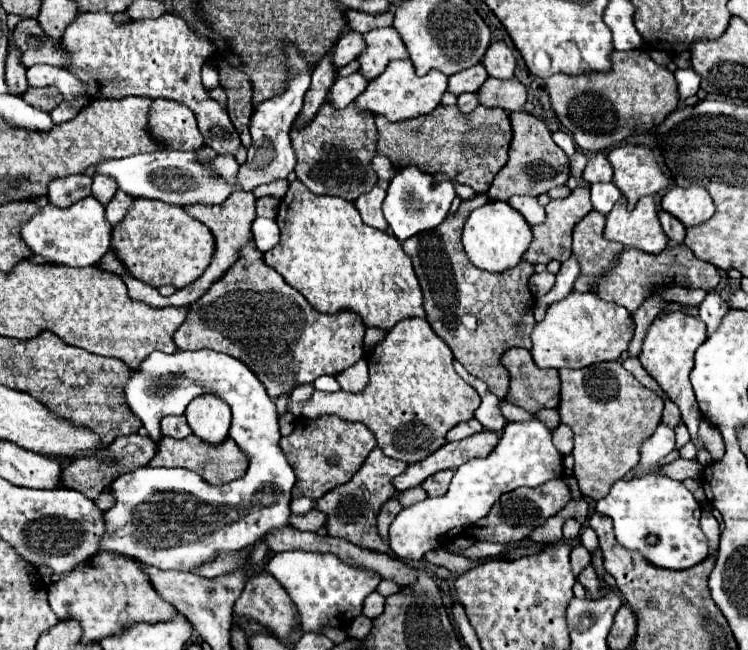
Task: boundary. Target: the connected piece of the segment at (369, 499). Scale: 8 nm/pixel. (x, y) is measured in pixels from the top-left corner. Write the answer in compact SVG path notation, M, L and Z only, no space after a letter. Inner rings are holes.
M374 448L372 454L366 458L364 466L356 472L356 476L350 482L342 484L342 486L336 486L334 490L324 494L316 502L316 508L328 516L328 524L326 524L328 536L338 536L338 538L344 538L344 540L348 540L352 544L358 544L362 548L390 554L390 548L378 536L376 516L378 516L382 504L396 494L396 488L392 488L392 480L398 474L402 474L406 470L406 466L408 464L404 464L400 460L386 458L380 448Z

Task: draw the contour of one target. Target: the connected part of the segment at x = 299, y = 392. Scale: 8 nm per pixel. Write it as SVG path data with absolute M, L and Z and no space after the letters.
M304 384L302 386L298 386L298 388L290 394L290 398L292 398L292 400L296 400L296 402L304 402L311 398L314 391L315 388L313 384Z

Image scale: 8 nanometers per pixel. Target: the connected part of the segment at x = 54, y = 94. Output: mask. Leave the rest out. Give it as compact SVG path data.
M52 86L30 88L22 98L24 98L28 104L32 104L32 106L44 110L44 112L52 112L52 110L62 102L60 90L58 90L58 88L52 88Z

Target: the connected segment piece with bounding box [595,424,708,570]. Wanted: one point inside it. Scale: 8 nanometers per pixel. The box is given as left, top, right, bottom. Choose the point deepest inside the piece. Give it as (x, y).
(658, 516)

